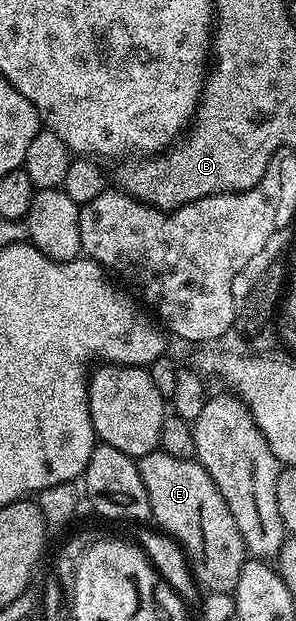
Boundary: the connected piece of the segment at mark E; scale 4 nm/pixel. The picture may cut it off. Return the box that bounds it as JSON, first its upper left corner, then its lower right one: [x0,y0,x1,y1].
[136,448,246,591]

